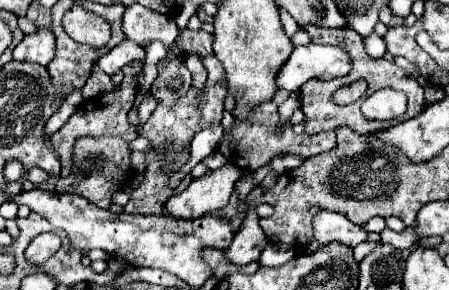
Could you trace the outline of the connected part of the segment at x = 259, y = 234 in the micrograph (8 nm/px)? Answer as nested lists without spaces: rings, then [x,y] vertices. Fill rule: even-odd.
[[[249,206],[247,208],[247,218],[243,220],[239,232],[235,232],[231,248],[225,250],[223,254],[233,264],[245,266],[253,260],[259,260],[259,256],[261,256],[261,252],[265,250],[267,244],[269,244],[269,240],[267,240],[263,228],[259,226],[259,216],[255,214],[253,206]]]

